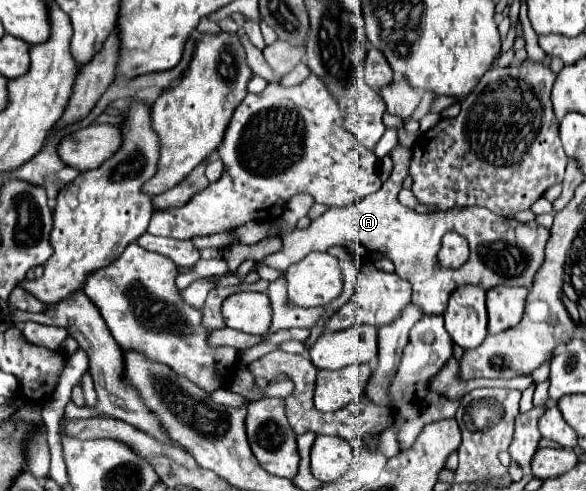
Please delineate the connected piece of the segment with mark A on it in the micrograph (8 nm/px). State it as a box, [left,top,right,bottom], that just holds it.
[262,145,550,315]

